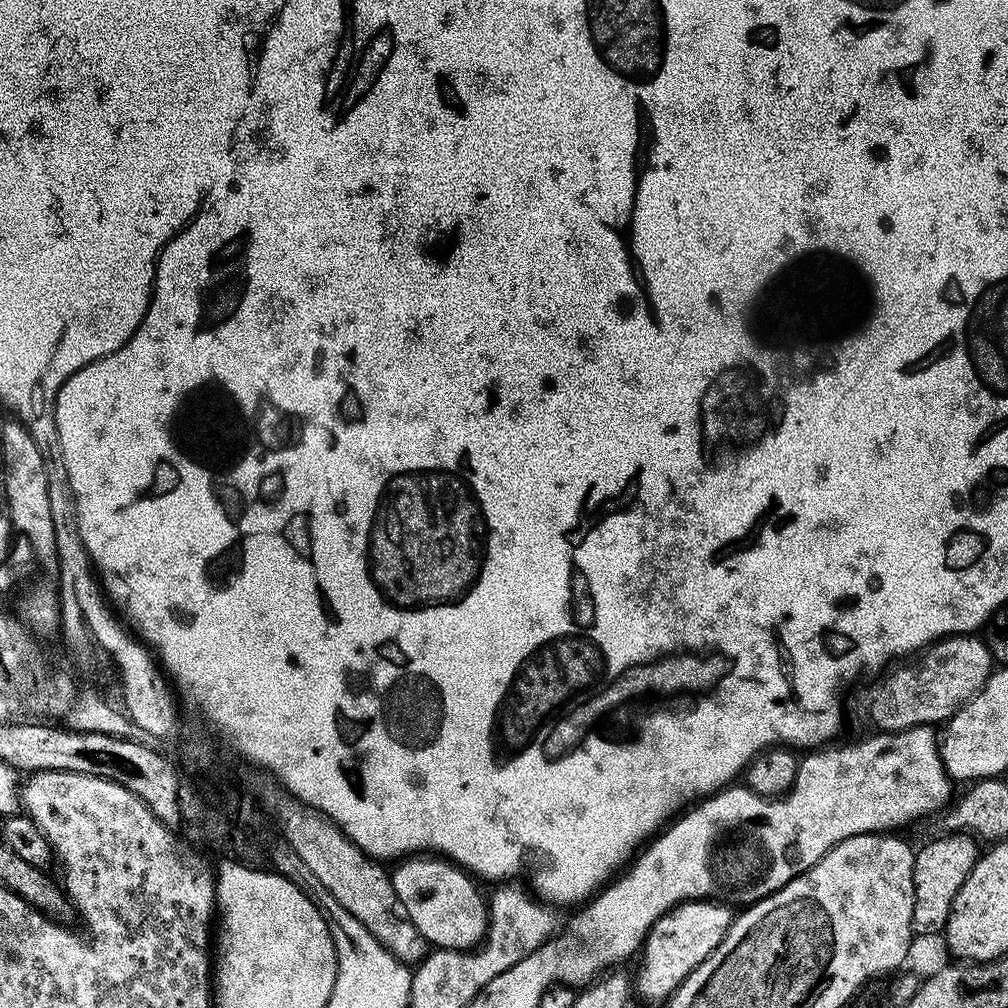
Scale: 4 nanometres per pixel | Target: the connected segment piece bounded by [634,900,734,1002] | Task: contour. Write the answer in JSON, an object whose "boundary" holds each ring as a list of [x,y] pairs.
{"boundary":[[[690,900],[670,909],[665,916],[658,918],[658,922],[654,922],[644,940],[638,956],[640,969],[634,975],[635,991],[648,1000],[667,1001],[693,968],[697,968],[715,950],[722,938],[726,938],[733,919],[733,909],[727,903],[712,900]]]}

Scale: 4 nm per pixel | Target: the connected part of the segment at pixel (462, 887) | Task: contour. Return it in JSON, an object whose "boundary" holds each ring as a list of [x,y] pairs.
{"boundary":[[[408,858],[399,865],[396,898],[403,915],[428,939],[429,945],[457,950],[475,949],[488,931],[488,909],[485,897],[480,897],[476,889],[477,881],[447,859],[424,859],[428,858]]]}

